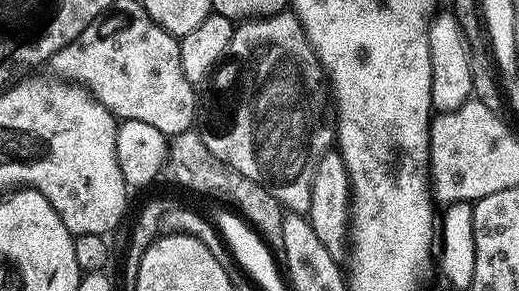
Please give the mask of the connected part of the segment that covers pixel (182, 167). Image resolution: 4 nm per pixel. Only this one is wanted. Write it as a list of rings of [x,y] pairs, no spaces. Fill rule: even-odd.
[[[197,130],[180,132],[172,137],[167,144],[167,172],[173,175],[177,184],[190,188],[193,192],[202,192],[205,196],[214,196],[232,209],[235,209],[247,220],[250,225],[260,233],[265,243],[273,250],[279,250],[283,246],[283,207],[275,199],[271,190],[267,189],[258,181],[253,181],[241,174],[239,170],[225,164],[211,150],[207,150],[205,136],[197,133]]]

